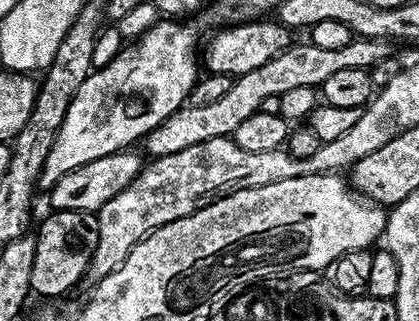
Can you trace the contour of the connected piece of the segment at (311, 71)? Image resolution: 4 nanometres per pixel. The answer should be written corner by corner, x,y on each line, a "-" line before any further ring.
353,38
346,46
338,50
327,50
316,47
310,42
299,42
289,45
289,48
280,52
266,62
258,66
248,74
237,77
230,90
222,94
215,102
206,106
194,106
185,103
170,118
166,118
154,130
150,130
144,136
142,148
149,157
165,156
166,154
178,154
178,150
186,150
186,146
198,146
198,142
206,142
210,138
231,137
238,130
238,126
265,104
265,100
277,99
295,87
310,86
321,87
326,78
339,70
354,70
355,68
372,68
374,62
382,62
382,58
393,55
393,45
387,40
366,40

